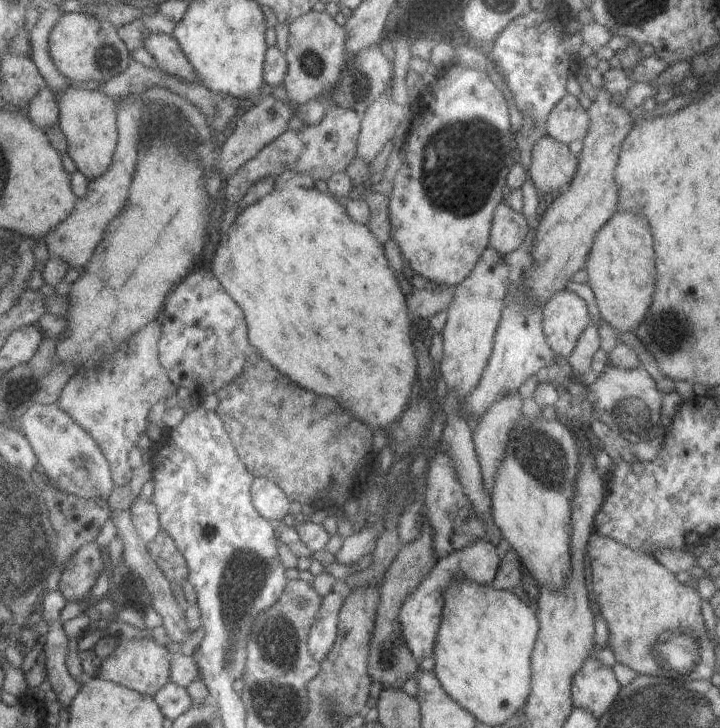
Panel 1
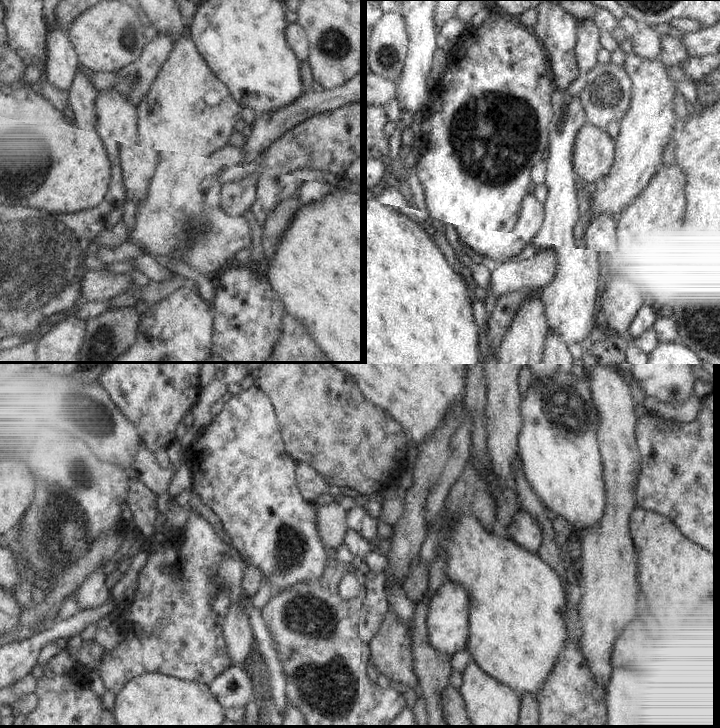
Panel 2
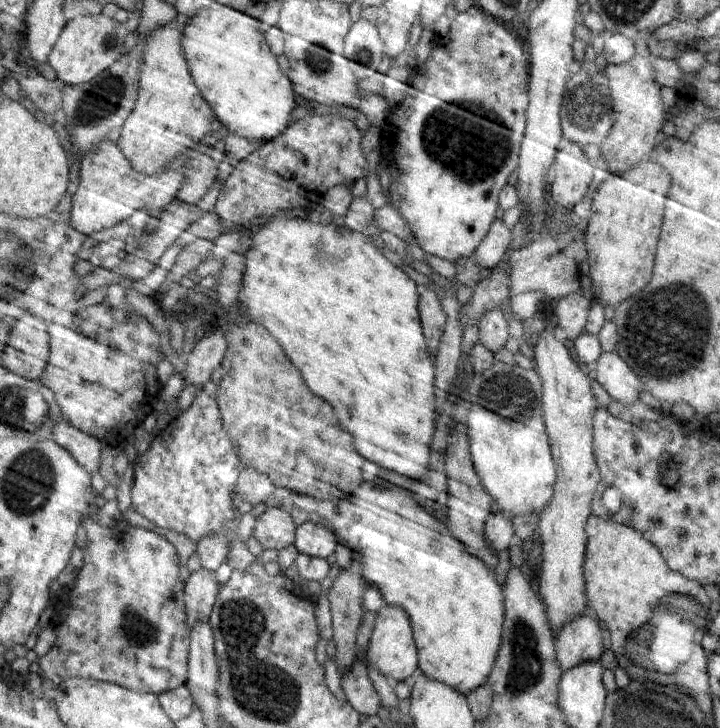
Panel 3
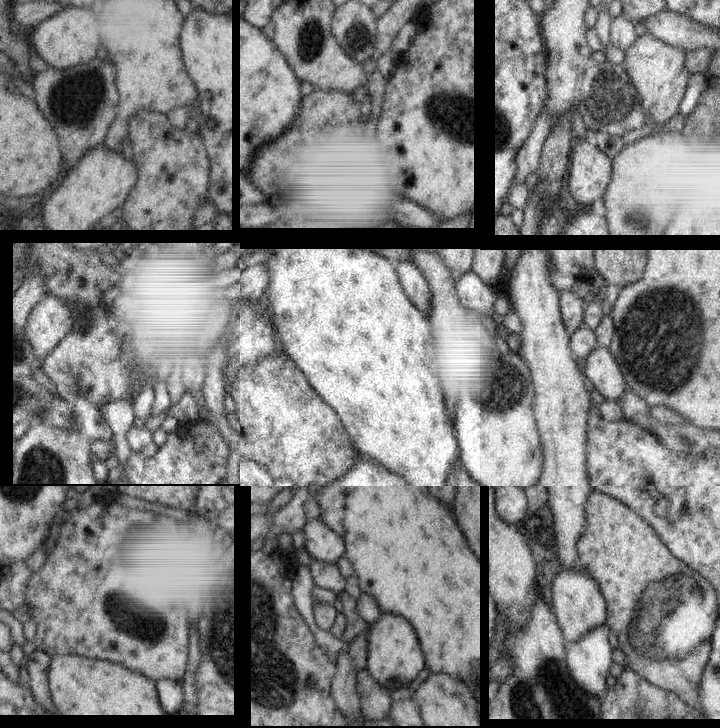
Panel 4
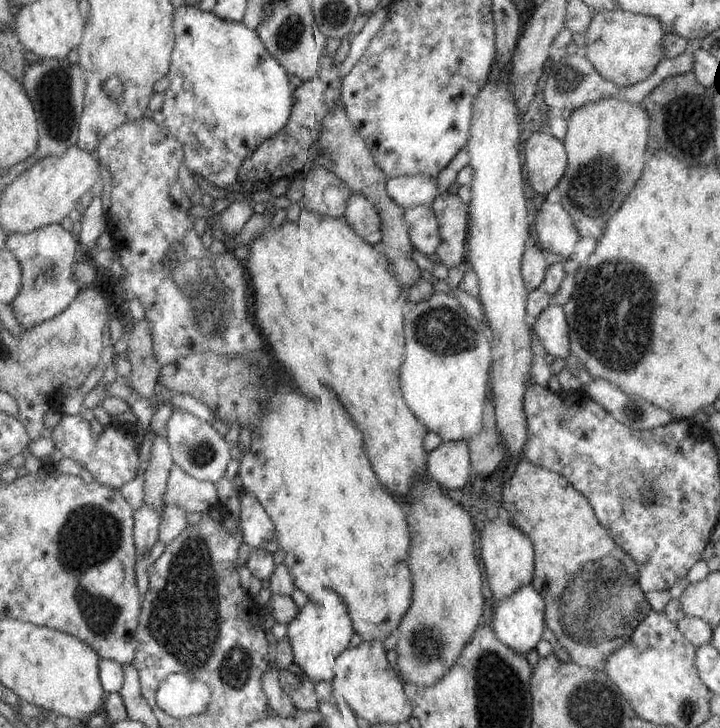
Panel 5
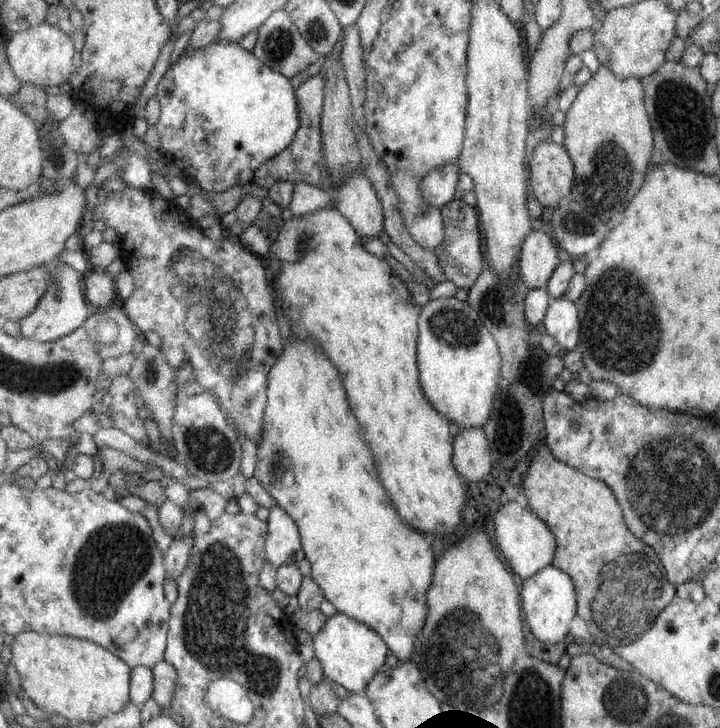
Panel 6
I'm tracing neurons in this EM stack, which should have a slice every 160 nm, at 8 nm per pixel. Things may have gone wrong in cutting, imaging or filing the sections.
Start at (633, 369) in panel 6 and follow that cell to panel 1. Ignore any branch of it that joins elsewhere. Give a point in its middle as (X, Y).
(707, 179)

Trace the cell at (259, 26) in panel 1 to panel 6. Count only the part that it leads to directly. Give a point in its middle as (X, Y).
(223, 114)

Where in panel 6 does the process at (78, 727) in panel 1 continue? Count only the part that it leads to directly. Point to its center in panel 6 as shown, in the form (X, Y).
(83, 682)

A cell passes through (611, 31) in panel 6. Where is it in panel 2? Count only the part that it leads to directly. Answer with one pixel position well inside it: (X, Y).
(645, 128)

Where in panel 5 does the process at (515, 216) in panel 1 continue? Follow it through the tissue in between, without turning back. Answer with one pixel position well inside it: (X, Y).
(455, 216)

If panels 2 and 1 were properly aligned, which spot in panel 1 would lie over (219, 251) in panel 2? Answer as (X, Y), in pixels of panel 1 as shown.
(175, 261)

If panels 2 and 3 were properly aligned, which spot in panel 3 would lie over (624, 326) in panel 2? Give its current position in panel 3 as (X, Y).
(572, 340)

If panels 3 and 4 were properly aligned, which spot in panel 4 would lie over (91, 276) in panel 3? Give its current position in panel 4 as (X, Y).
(103, 274)

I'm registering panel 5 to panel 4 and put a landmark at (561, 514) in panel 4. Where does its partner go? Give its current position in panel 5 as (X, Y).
(503, 497)

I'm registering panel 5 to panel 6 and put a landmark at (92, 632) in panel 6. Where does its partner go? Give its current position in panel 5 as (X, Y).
(59, 609)

